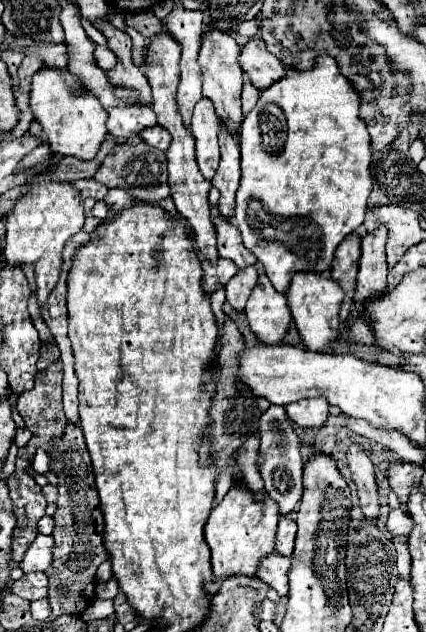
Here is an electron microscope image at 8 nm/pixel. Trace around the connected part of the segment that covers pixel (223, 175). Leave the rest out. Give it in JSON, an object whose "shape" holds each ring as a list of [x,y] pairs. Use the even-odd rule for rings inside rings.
{"shape":[[[220,125],[220,167],[212,179],[212,185],[220,191],[218,215],[230,219],[236,207],[236,191],[240,187],[240,151],[238,137],[230,135],[224,125]]]}

